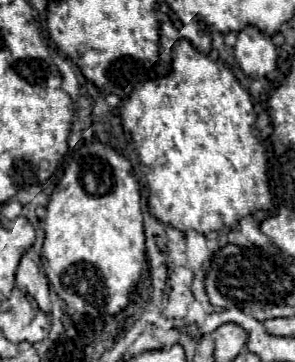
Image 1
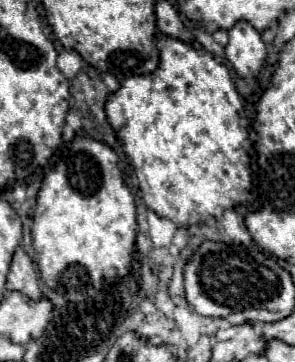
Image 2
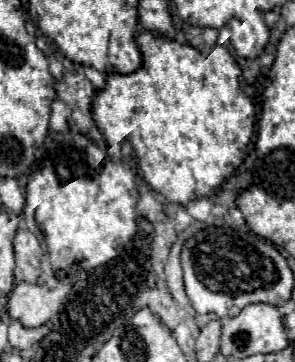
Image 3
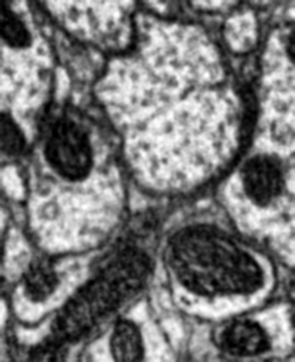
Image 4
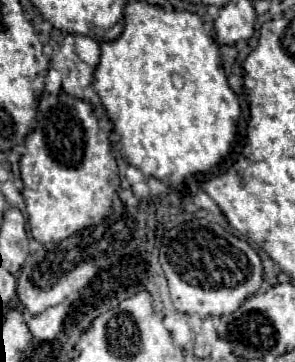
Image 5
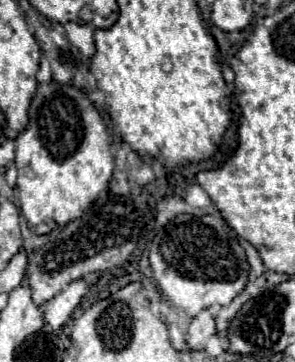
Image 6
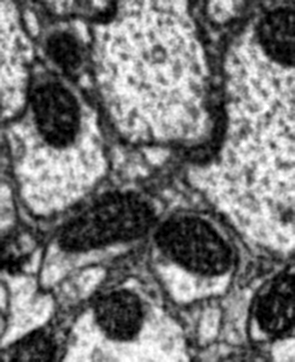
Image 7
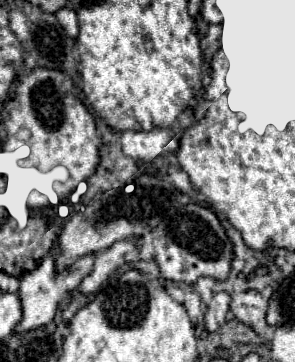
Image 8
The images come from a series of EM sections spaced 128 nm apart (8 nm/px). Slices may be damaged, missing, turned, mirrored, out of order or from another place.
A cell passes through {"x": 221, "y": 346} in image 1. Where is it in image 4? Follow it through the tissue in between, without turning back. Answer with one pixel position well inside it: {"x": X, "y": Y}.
{"x": 267, "y": 334}

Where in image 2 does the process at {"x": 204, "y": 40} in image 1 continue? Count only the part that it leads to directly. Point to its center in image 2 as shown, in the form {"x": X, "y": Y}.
{"x": 169, "y": 24}

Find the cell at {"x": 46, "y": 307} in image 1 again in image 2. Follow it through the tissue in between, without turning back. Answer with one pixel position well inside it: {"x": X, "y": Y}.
{"x": 22, "y": 277}

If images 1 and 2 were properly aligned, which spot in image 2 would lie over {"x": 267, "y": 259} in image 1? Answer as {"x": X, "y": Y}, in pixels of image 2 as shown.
{"x": 261, "y": 266}

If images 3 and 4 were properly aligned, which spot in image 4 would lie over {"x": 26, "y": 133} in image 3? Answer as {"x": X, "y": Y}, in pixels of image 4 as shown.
{"x": 31, "y": 128}

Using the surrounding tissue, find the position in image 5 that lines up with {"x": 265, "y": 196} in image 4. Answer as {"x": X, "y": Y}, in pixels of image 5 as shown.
{"x": 265, "y": 195}

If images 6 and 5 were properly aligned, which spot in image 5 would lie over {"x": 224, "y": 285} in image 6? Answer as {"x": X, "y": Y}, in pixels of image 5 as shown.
{"x": 227, "y": 283}

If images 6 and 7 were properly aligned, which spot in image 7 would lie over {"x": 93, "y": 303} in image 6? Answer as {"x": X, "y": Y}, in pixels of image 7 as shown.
{"x": 96, "y": 300}

